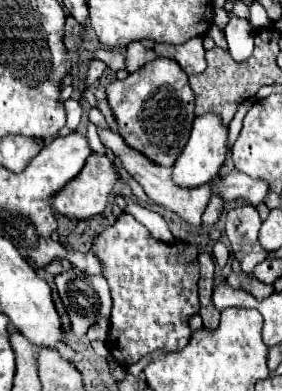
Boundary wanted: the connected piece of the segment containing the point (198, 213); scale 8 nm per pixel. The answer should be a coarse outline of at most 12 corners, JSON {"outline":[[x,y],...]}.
{"outline":[[114,131],[102,143],[152,201],[198,227],[210,185],[176,187],[170,167],[126,147]]}

